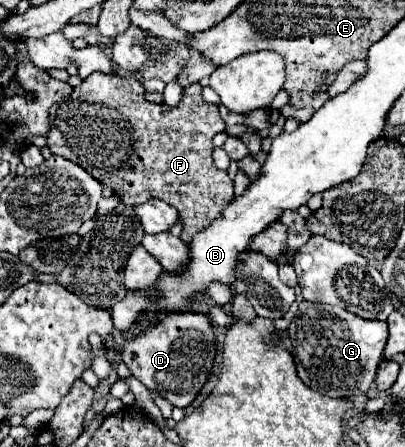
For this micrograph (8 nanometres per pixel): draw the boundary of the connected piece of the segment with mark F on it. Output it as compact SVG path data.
M93 73L83 79L79 87L73 87L73 93L65 97L65 101L53 105L49 121L51 129L47 133L47 147L53 155L61 155L83 167L91 177L101 181L101 185L111 187L113 195L125 205L139 205L153 197L173 205L183 221L181 241L185 243L191 241L193 233L205 229L213 217L219 217L221 209L229 205L233 197L233 181L227 171L219 171L211 159L211 139L225 131L225 123L219 117L217 105L211 105L201 97L199 83L185 89L177 107L167 107L165 103L149 103L145 99L143 83L137 77Z

